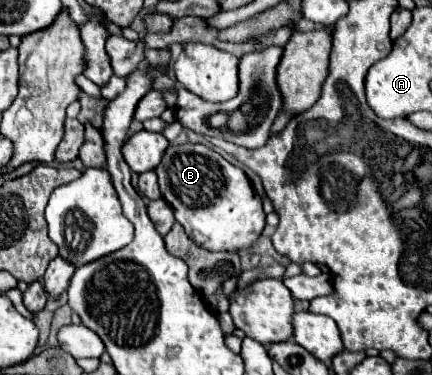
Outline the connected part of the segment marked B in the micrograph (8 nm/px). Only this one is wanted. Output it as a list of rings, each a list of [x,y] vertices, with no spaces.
[[[200,143],[168,145],[154,171],[162,197],[172,205],[176,221],[200,247],[208,251],[238,251],[260,237],[266,225],[262,199],[254,193],[246,173],[214,149]]]

